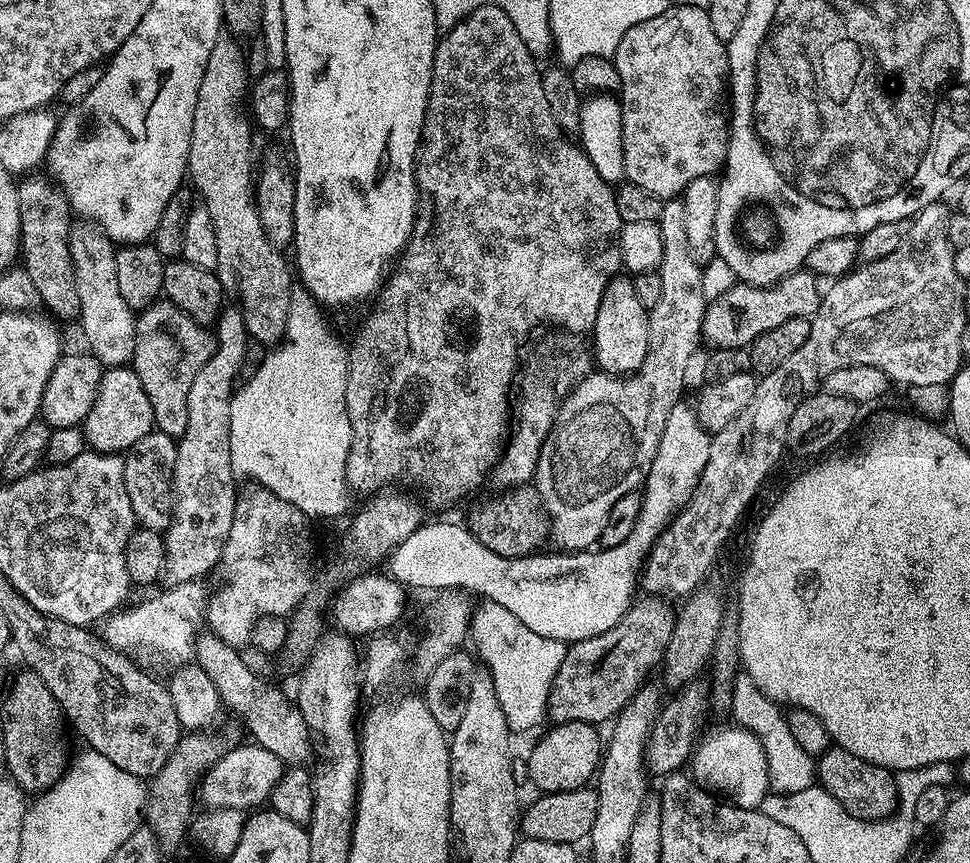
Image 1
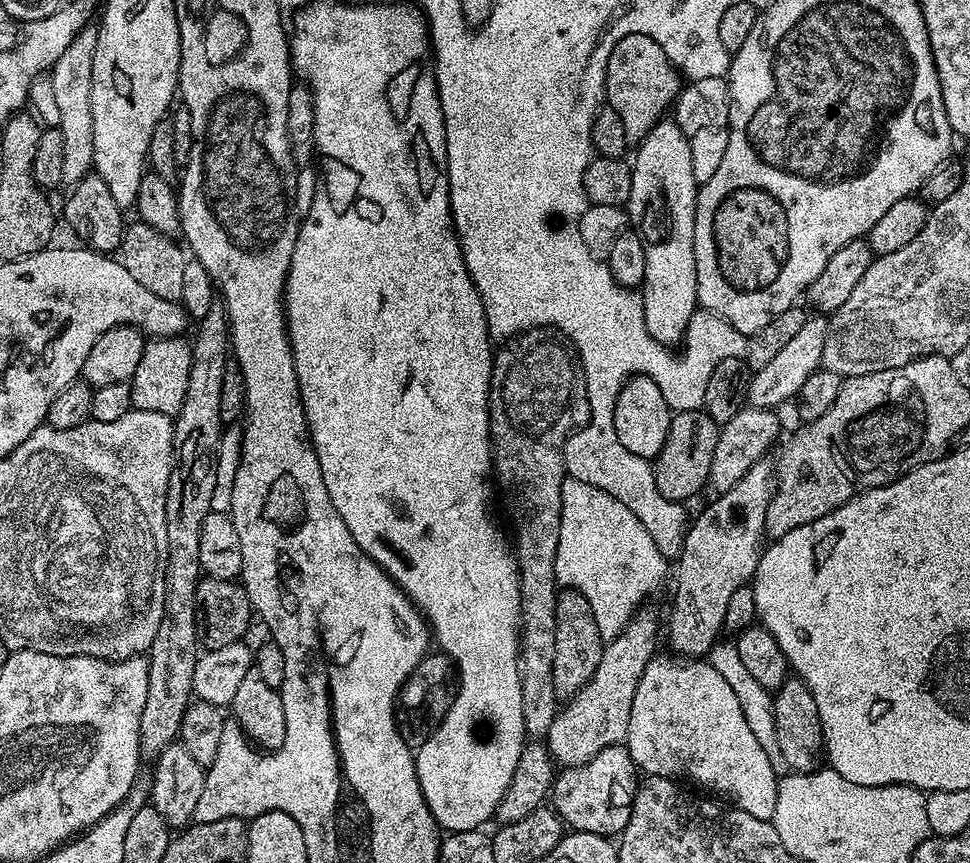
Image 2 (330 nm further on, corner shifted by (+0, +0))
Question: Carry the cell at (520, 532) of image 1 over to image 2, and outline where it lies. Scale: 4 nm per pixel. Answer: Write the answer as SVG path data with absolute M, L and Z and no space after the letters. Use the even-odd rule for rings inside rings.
M564 590L556 598L556 629L554 630L554 690L561 701L578 695L590 682L598 662L602 662L606 641L598 634L598 622L590 610L590 602L580 592Z

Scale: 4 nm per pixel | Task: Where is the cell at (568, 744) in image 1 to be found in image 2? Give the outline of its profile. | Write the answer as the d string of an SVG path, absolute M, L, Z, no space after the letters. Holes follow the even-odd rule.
M615 744L584 764L560 768L552 781L550 804L571 831L616 838L630 822L630 810L638 800L637 783L638 769L631 754L624 744Z

